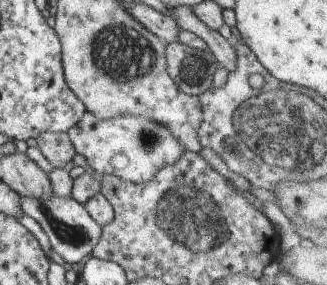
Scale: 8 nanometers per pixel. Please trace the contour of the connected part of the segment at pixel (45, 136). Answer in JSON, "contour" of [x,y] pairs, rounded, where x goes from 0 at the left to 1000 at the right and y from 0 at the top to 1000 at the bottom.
{"contour":[[[128,460],[107,495],[110,519],[159,589],[190,589],[226,551],[226,523],[202,467]]]}

